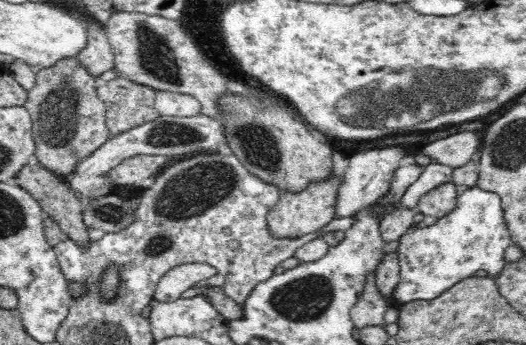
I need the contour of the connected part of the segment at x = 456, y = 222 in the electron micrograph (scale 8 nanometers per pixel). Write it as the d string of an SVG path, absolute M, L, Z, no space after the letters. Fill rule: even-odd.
M478 186L460 189L456 207L451 213L426 227L413 223L399 239L396 252L400 281L394 288L394 299L402 303L436 299L480 269L496 278L508 262L504 255L510 244L510 230L500 195Z

